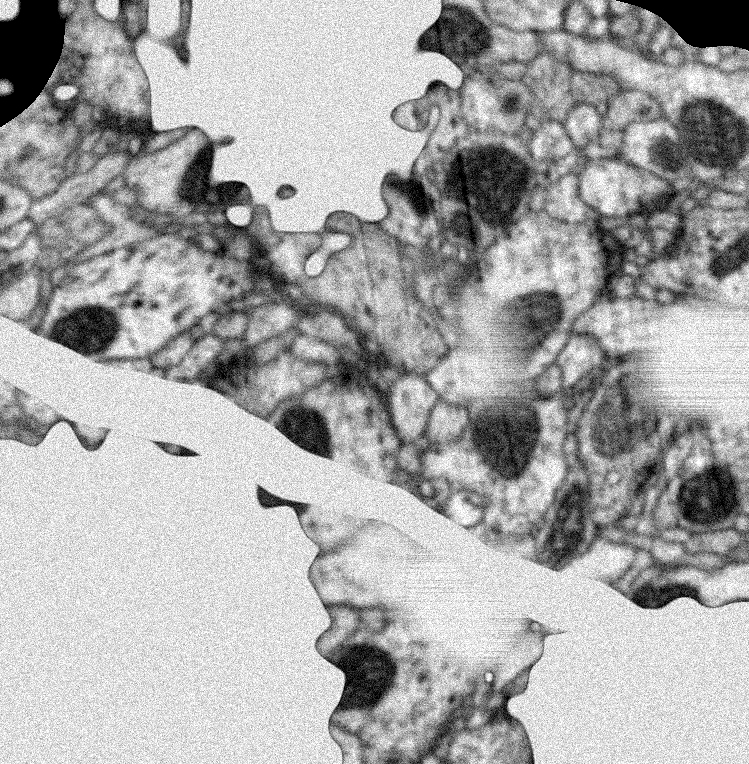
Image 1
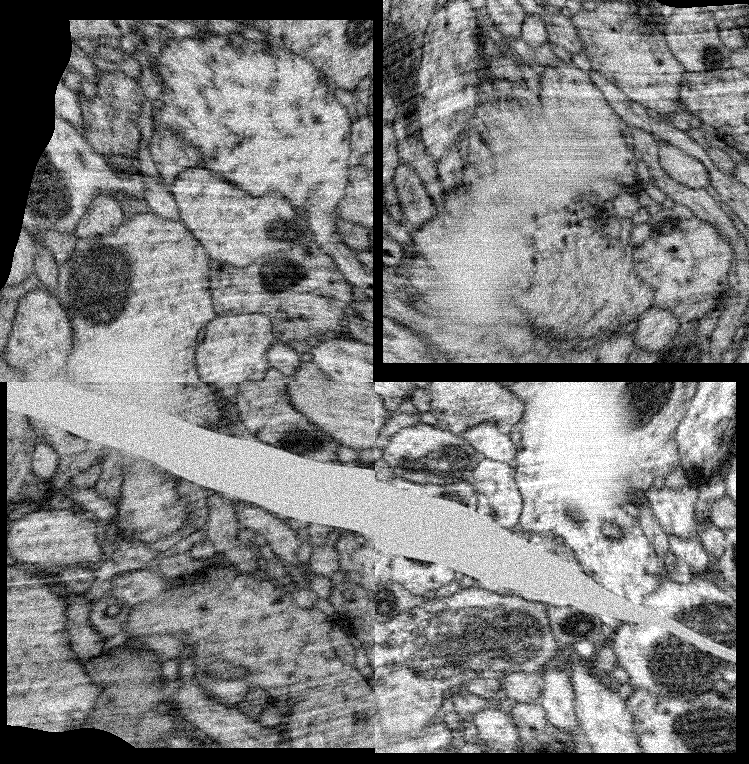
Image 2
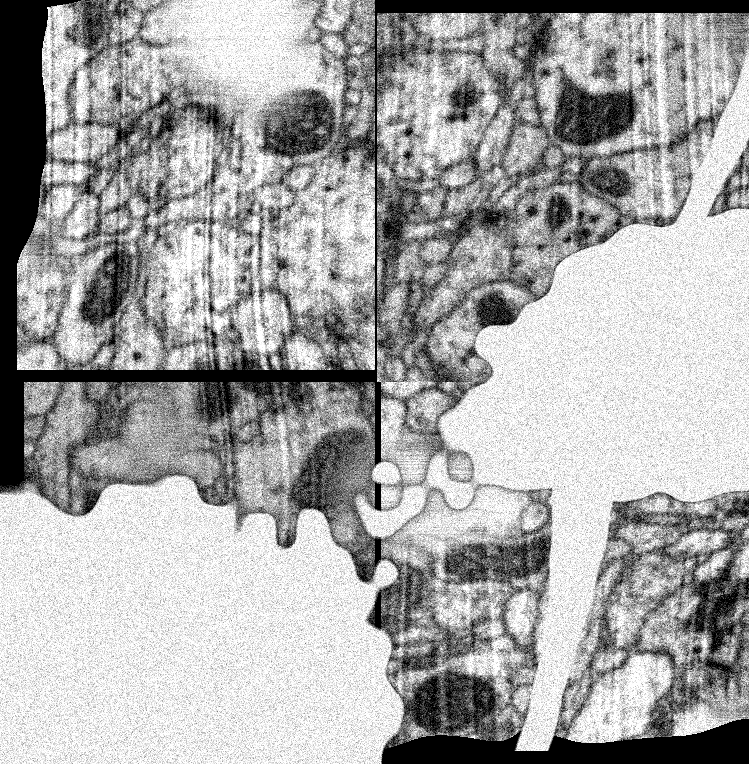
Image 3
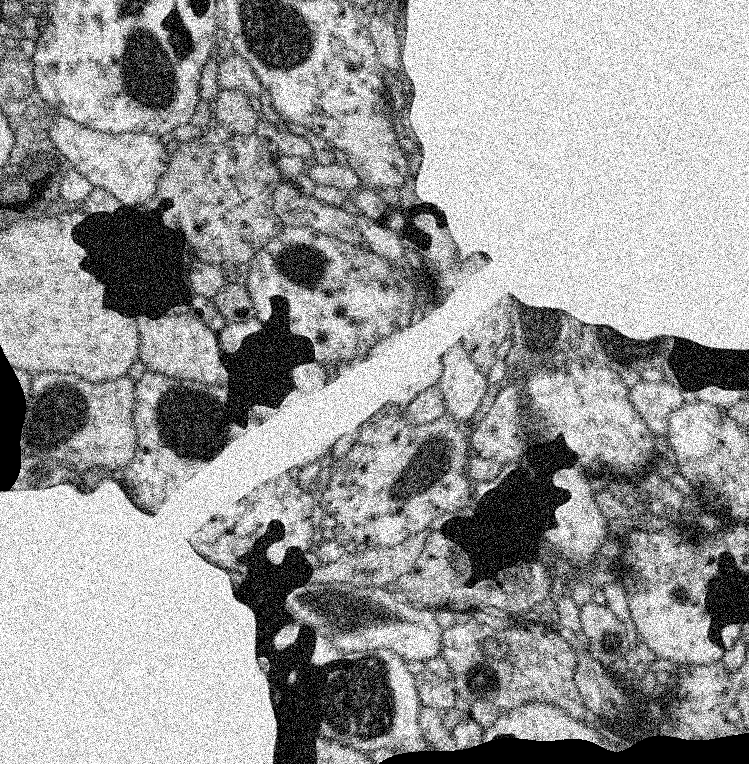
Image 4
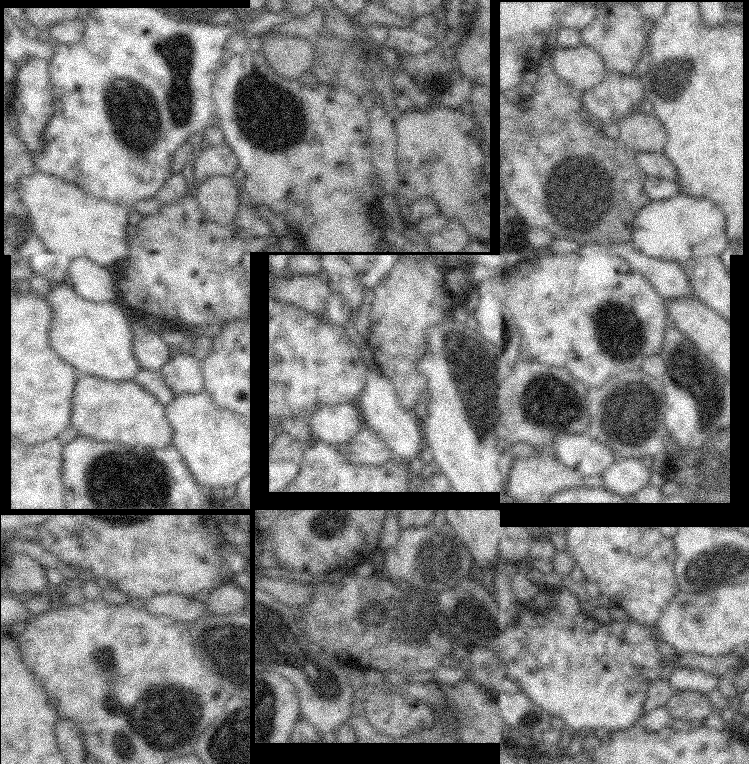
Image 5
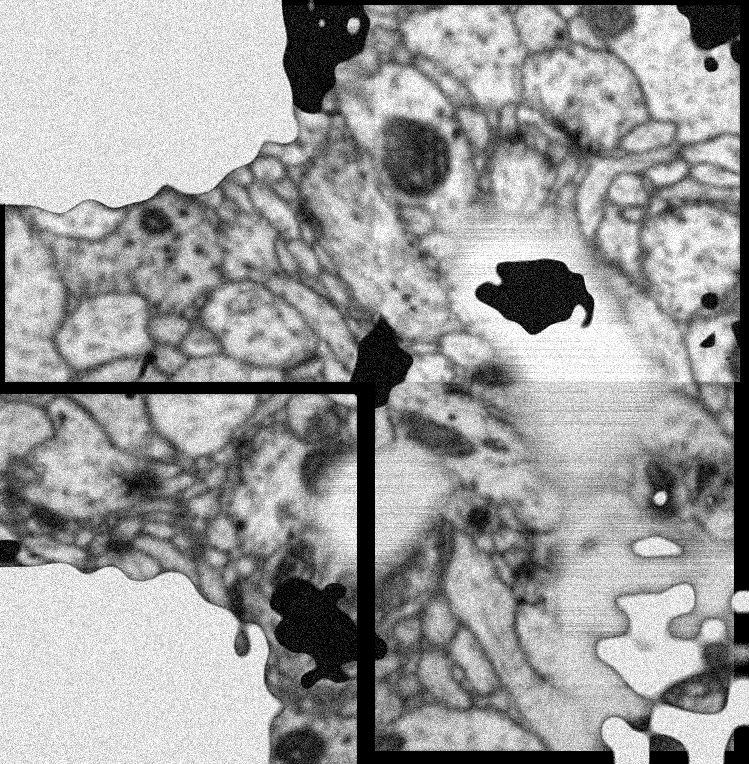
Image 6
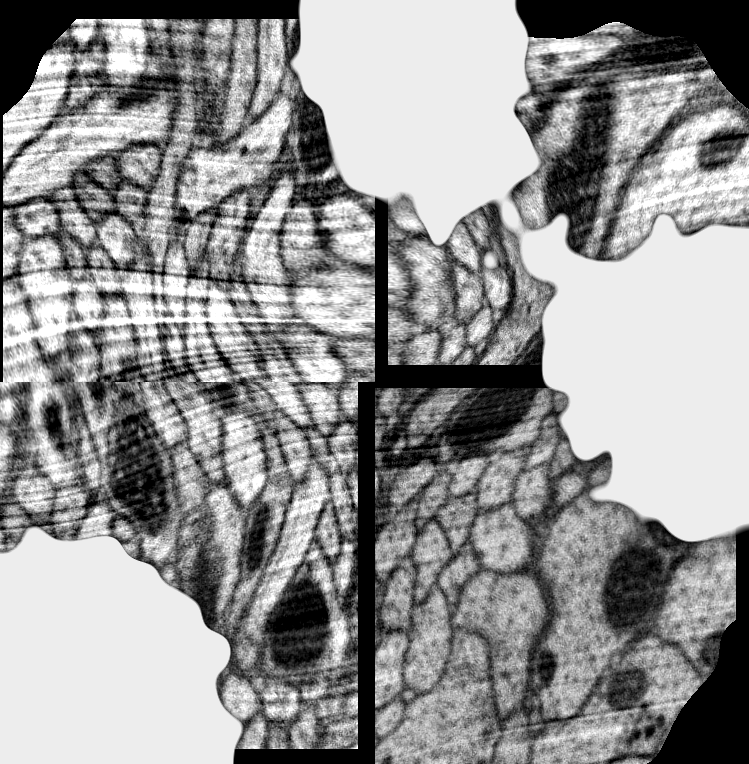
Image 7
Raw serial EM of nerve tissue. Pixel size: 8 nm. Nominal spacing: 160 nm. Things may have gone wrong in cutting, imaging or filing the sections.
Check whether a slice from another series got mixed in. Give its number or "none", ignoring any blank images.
7

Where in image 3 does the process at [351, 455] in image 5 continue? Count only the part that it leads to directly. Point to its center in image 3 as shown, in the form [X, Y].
[426, 412]

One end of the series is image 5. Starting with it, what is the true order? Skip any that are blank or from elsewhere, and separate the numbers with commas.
5, 4, 1, 3, 6, 2

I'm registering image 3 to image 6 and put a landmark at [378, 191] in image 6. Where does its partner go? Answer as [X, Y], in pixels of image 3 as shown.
[324, 155]

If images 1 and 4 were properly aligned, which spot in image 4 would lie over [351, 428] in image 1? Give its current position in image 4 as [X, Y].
[366, 303]

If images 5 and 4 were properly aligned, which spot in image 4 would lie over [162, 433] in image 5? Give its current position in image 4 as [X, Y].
[207, 362]

